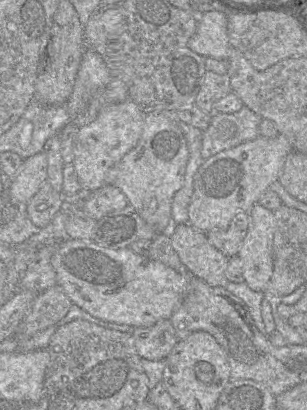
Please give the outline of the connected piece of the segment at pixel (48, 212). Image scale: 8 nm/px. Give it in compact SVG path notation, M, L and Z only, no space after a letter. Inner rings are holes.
M46 181L24 209L32 223L39 229L43 229L64 206L60 193Z

